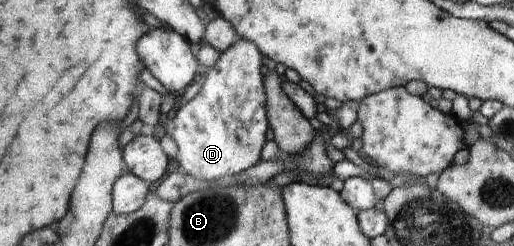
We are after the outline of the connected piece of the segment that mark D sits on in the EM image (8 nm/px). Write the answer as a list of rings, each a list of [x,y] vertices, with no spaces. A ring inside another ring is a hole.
[[[237,39],[210,67],[199,93],[179,106],[170,137],[177,144],[175,159],[181,171],[213,183],[225,175],[235,177],[260,162],[267,141],[265,133],[270,127],[263,57],[263,52],[252,41]]]

